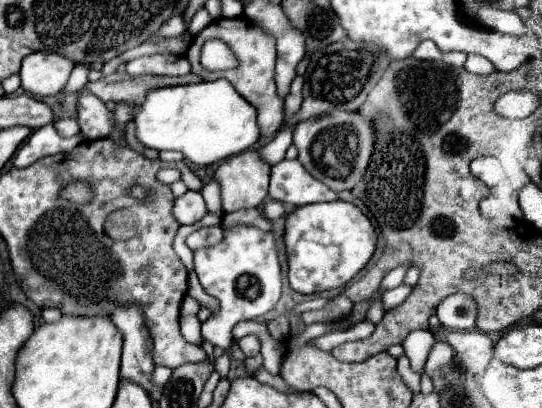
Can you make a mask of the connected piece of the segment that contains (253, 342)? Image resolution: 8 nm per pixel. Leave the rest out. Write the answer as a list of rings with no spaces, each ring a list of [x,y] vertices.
[[[255,334],[243,336],[241,340],[237,340],[237,344],[239,344],[239,348],[245,356],[257,356],[259,350],[261,350],[261,340]]]

